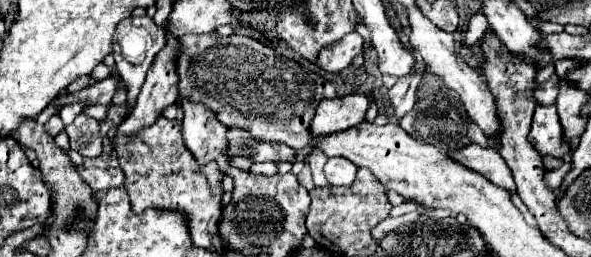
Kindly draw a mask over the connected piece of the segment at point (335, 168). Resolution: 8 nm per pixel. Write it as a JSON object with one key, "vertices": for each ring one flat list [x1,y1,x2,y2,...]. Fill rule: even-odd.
{"vertices":[[328,158,324,174,332,186,348,186,356,178,356,166,352,166,346,158]]}

